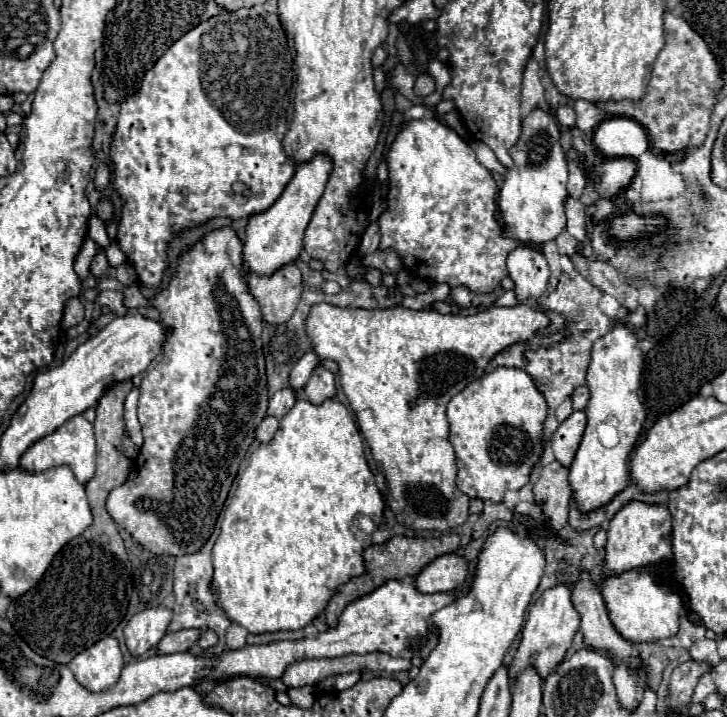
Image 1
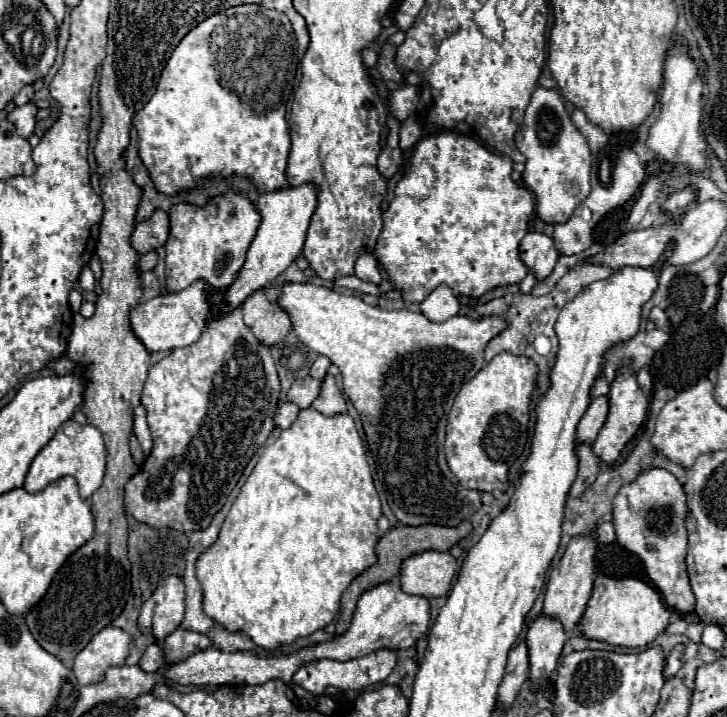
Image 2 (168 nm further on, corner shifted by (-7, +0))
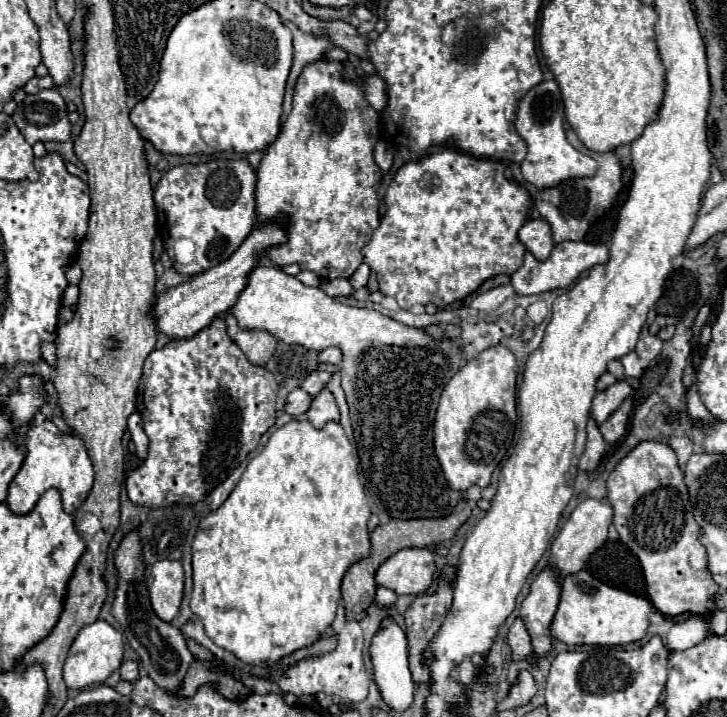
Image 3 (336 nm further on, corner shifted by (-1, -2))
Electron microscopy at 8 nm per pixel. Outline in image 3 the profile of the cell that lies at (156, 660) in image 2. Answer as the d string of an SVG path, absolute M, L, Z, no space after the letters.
M124 661L120 665L120 679L134 683L138 679L138 663L136 661Z

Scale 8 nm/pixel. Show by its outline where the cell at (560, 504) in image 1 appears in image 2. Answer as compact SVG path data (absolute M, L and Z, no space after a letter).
M578 445L576 457L578 457L578 475L570 487L570 493L568 493L570 497L580 497L584 493L584 489L594 483L594 479L598 477L598 471L600 471L600 461L598 461L598 457L594 457L594 453L590 451L588 445Z

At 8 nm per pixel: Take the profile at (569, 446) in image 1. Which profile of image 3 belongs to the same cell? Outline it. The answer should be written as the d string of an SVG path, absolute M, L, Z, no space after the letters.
M616 381L612 387L596 393L592 403L592 415L594 419L598 419L598 425L604 423L608 415L612 415L622 405L622 401L630 395L632 395L632 387L626 381Z

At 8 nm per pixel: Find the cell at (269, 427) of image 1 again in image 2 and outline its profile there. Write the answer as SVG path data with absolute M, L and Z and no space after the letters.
M286 401L280 403L276 409L276 415L274 415L274 425L278 429L288 429L296 421L298 411L300 409L296 409L296 405L292 405L292 403L286 403Z

